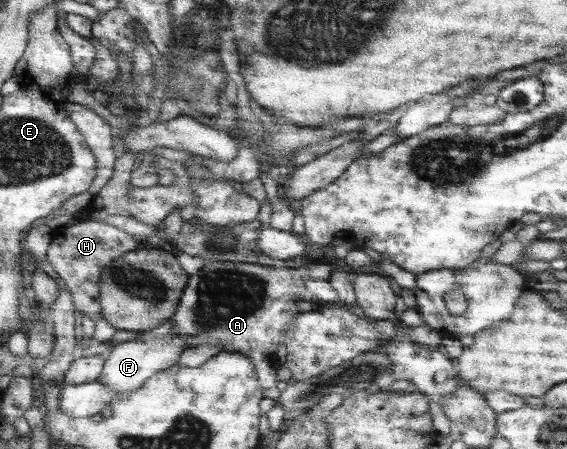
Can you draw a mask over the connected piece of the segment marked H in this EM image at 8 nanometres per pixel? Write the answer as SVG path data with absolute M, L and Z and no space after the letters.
M84 220L55 231L46 260L72 293L76 310L92 321L97 321L102 318L102 272L106 266L113 264L114 260L139 250L143 244L138 242L142 242L139 237L127 234L116 226L110 226L103 220Z

